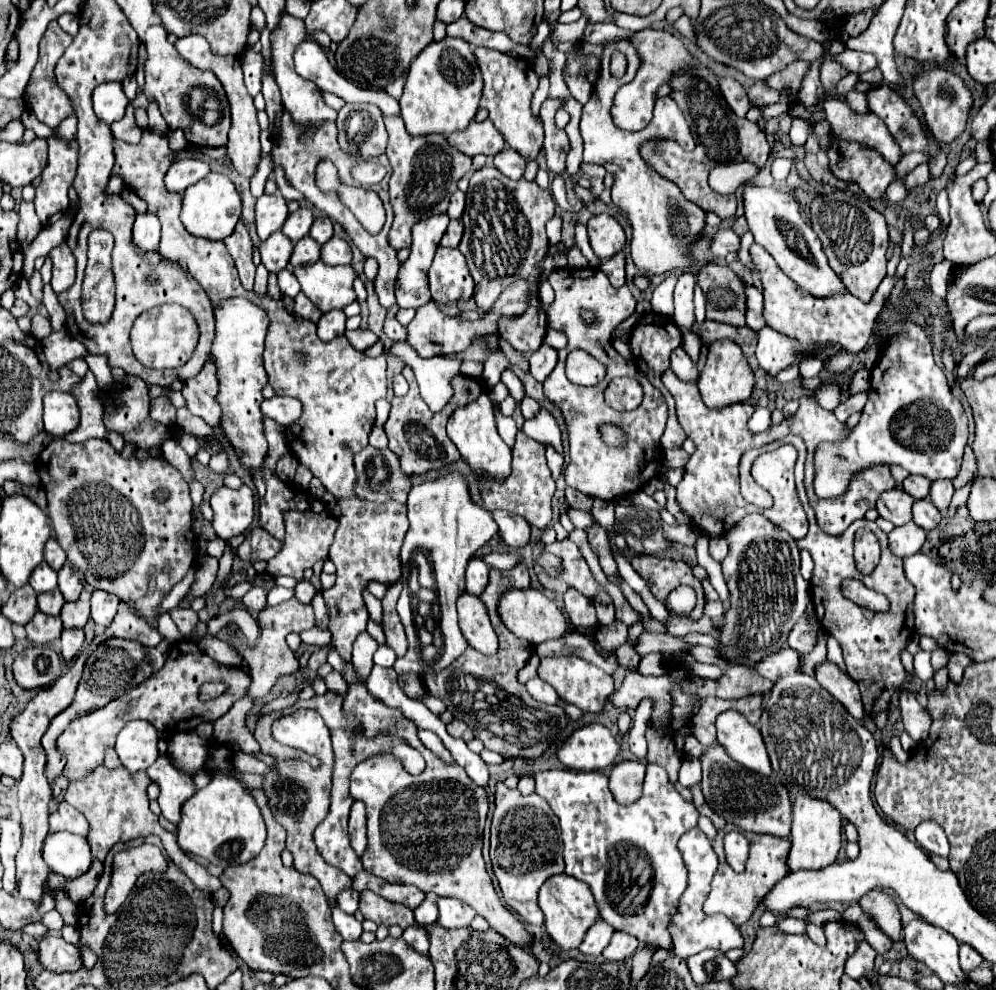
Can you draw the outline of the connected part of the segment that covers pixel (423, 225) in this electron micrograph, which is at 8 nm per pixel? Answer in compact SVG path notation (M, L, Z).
M432 215L424 221L418 221L414 227L412 227L412 253L410 257L400 265L400 271L398 271L398 277L396 277L396 285L394 285L394 291L396 291L396 301L400 308L419 308L427 304L432 300L430 295L430 289L428 289L428 269L432 265L432 259L434 259L434 253L440 245L440 239L448 227L448 215Z

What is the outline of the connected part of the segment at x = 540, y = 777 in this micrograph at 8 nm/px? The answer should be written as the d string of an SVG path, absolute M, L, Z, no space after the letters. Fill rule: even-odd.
M646 765L644 793L632 805L618 804L608 789L608 779L600 771L582 773L572 769L550 769L534 775L536 793L548 801L554 815L560 819L566 875L590 885L600 917L616 931L634 935L644 945L656 945L672 955L672 939L668 937L668 917L674 913L680 893L686 889L686 867L676 847L678 839L698 825L698 811L692 801L686 801L668 781L668 775L658 765Z

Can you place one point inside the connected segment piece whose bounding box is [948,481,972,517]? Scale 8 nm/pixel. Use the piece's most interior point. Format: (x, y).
(961, 495)

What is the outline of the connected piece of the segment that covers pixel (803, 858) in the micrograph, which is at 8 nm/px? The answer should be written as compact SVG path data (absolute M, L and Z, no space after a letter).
M796 797L792 805L792 849L788 855L788 869L798 871L798 869L812 869L820 871L828 865L832 865L838 857L840 849L840 831L842 831L842 817L828 805L826 801L814 801L812 797Z

